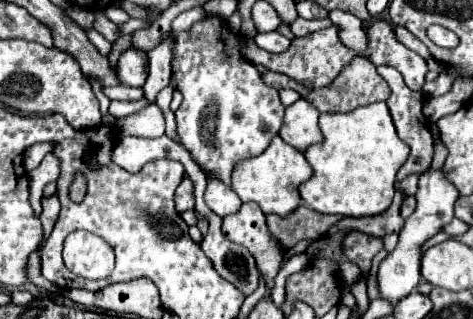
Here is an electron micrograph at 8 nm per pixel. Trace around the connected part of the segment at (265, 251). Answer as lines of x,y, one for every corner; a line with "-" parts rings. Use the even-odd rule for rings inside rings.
254,202
242,204
242,208
236,214
230,214
228,218
224,218
222,230
228,240
246,246
252,252
256,266
266,276
268,294
270,294
274,276
278,274
282,258
284,258
284,250
276,248
276,242
268,238
266,218
260,206
256,206

